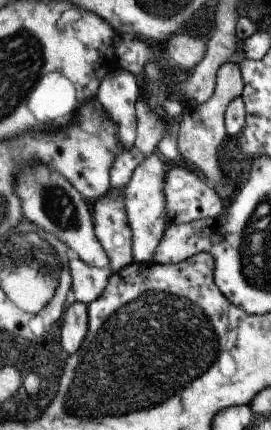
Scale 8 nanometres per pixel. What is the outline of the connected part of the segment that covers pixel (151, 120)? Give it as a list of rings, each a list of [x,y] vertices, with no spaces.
[[[141,97],[137,98],[134,104],[134,111],[136,116],[134,147],[143,154],[143,156],[146,156],[155,150],[159,140],[161,140],[163,134],[167,132],[167,130],[165,130],[167,127],[165,127],[166,125],[156,114],[153,114],[153,112],[141,102]]]

